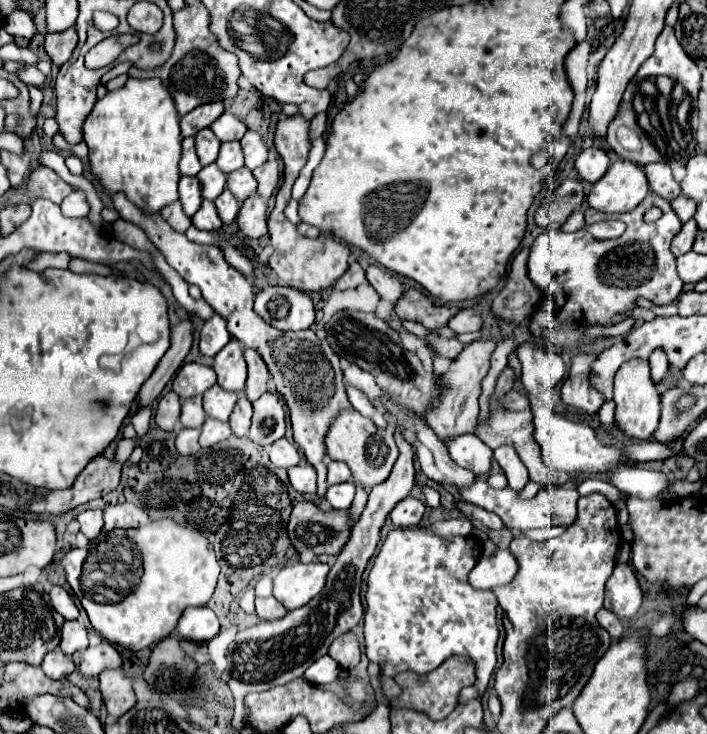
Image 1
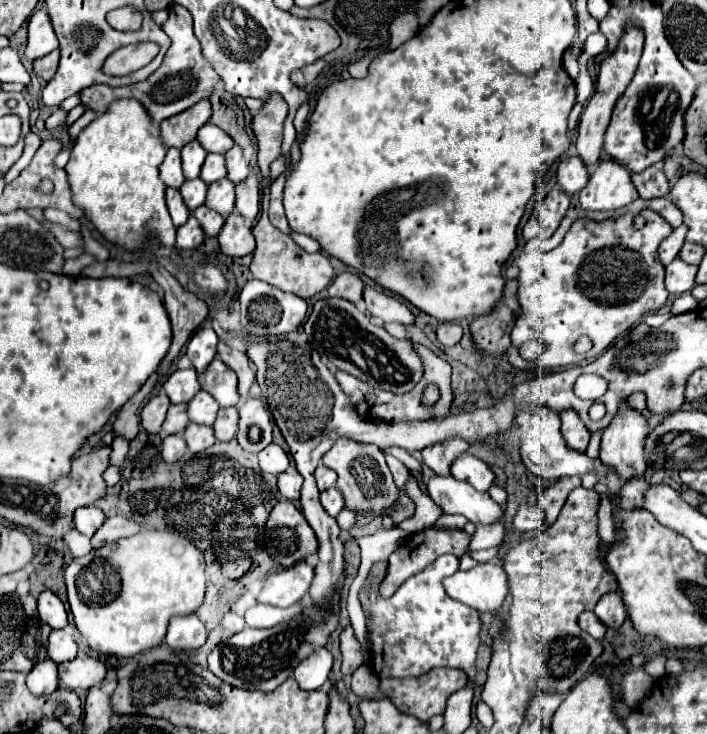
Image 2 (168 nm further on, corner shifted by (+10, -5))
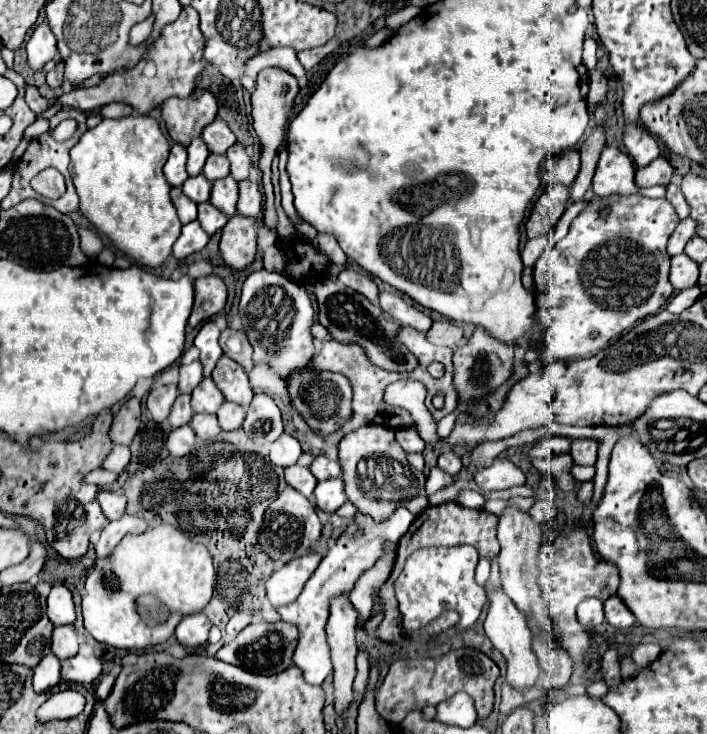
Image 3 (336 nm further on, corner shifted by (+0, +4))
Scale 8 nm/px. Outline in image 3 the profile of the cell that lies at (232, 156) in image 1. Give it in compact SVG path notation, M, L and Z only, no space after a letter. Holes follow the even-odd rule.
M210 155L206 159L206 165L204 165L204 177L214 183L216 179L224 179L230 175L230 165L228 165L228 159L224 155Z

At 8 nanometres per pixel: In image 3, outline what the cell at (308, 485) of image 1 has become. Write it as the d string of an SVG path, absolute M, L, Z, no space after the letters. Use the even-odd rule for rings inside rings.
M292 465L286 467L286 481L290 487L294 487L296 491L300 491L304 497L312 497L314 487L316 487L316 477L310 473L308 467L300 467L300 465Z

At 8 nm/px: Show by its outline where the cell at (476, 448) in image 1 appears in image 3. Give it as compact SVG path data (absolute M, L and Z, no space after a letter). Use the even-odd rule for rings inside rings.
M496 459L492 467L480 469L474 477L482 491L506 491L526 483L526 475L508 459Z

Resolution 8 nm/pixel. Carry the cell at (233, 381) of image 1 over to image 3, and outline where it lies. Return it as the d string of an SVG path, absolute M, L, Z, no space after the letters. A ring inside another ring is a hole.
M220 357L220 361L216 363L216 369L212 371L212 379L218 385L218 389L222 391L226 401L238 403L242 407L248 407L254 393L252 387L248 383L246 371L242 369L242 365L238 365L236 361L232 361L230 357Z

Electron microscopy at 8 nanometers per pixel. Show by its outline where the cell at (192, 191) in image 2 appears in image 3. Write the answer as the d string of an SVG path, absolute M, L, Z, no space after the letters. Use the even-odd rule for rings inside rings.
M196 175L196 177L190 177L186 179L186 183L182 185L182 191L188 199L192 199L194 203L204 203L210 199L210 189L212 189L212 183L204 177L204 175Z

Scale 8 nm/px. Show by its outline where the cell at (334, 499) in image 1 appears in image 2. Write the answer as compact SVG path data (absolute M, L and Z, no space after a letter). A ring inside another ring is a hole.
M334 486L334 488L328 488L320 494L320 502L324 506L324 510L330 514L330 516L336 516L342 508L344 508L344 496L340 494L340 490Z

